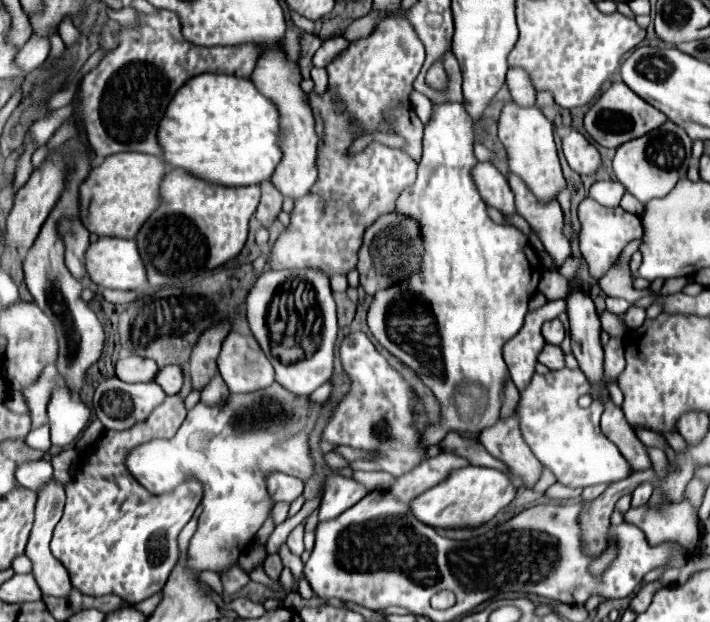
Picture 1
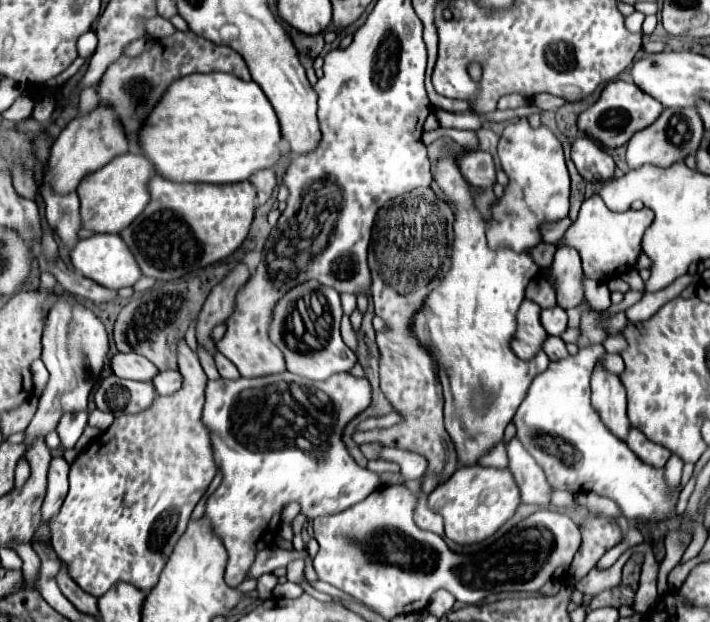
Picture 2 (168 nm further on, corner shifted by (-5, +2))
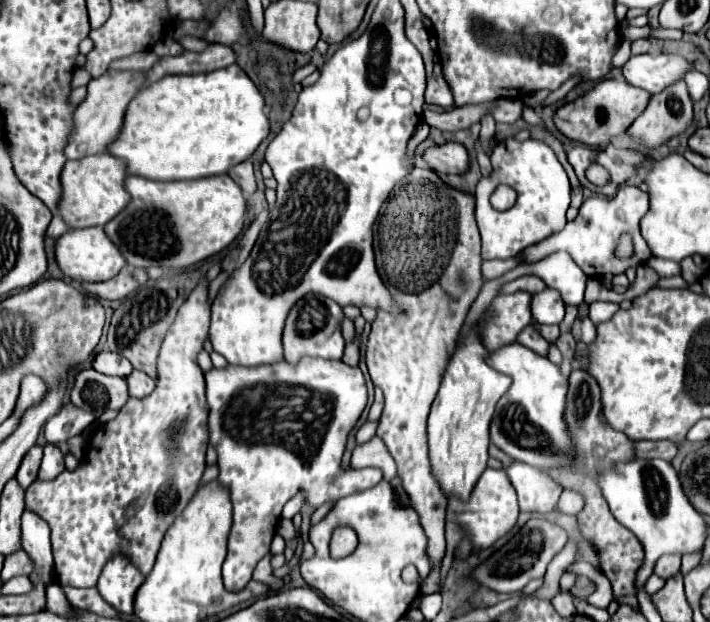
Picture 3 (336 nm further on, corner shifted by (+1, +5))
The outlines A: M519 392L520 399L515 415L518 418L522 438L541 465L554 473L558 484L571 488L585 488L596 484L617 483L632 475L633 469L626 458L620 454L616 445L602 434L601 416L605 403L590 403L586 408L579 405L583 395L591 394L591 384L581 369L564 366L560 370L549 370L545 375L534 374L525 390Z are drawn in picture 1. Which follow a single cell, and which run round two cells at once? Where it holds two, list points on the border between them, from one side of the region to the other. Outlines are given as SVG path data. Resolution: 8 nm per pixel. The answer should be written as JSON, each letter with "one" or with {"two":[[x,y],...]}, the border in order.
{"A":"one"}

